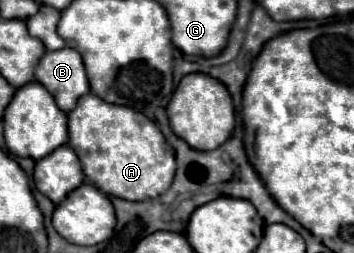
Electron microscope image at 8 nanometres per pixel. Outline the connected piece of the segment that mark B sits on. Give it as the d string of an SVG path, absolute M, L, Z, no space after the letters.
M71 47L47 51L35 68L34 78L47 87L57 105L67 113L73 111L81 95L91 91L81 55Z

